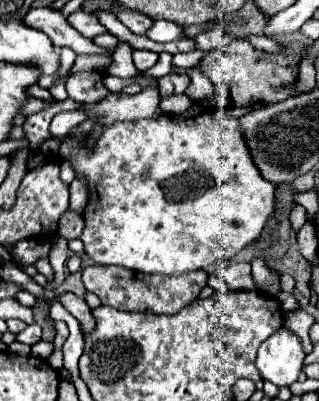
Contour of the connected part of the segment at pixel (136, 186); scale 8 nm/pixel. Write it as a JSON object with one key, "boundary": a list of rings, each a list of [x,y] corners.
{"boundary":[[[232,40],[228,46],[208,52],[200,60],[200,66],[202,66],[200,70],[208,78],[212,78],[212,82],[216,84],[216,94],[210,100],[206,100],[206,102],[194,102],[194,106],[190,110],[186,110],[184,114],[178,114],[178,116],[166,114],[164,118],[158,118],[158,120],[116,122],[114,126],[104,130],[104,134],[98,138],[94,152],[88,152],[88,136],[82,134],[78,128],[72,128],[72,132],[68,134],[68,136],[78,136],[86,144],[78,156],[72,156],[72,164],[74,164],[78,176],[86,176],[88,178],[90,200],[88,200],[88,206],[84,210],[86,228],[84,228],[80,240],[84,242],[84,252],[96,264],[102,264],[102,266],[116,264],[116,266],[124,266],[128,270],[136,270],[136,272],[144,272],[144,274],[164,274],[164,276],[176,276],[176,274],[186,274],[186,272],[192,272],[192,270],[202,270],[202,268],[218,264],[220,260],[234,258],[246,244],[250,244],[252,240],[256,240],[260,236],[260,232],[264,230],[268,218],[272,216],[272,212],[274,212],[274,186],[270,182],[266,182],[264,178],[260,178],[260,172],[256,170],[256,166],[254,166],[254,162],[252,162],[252,158],[248,154],[248,148],[246,148],[246,144],[242,140],[242,134],[238,130],[236,118],[242,116],[242,114],[248,114],[250,110],[260,108],[264,104],[286,100],[290,94],[286,90],[276,90],[276,88],[280,88],[284,84],[294,84],[294,80],[298,76],[292,70],[280,68],[280,66],[274,66],[270,62],[262,62],[260,58],[256,58],[254,48],[246,40]]]}

